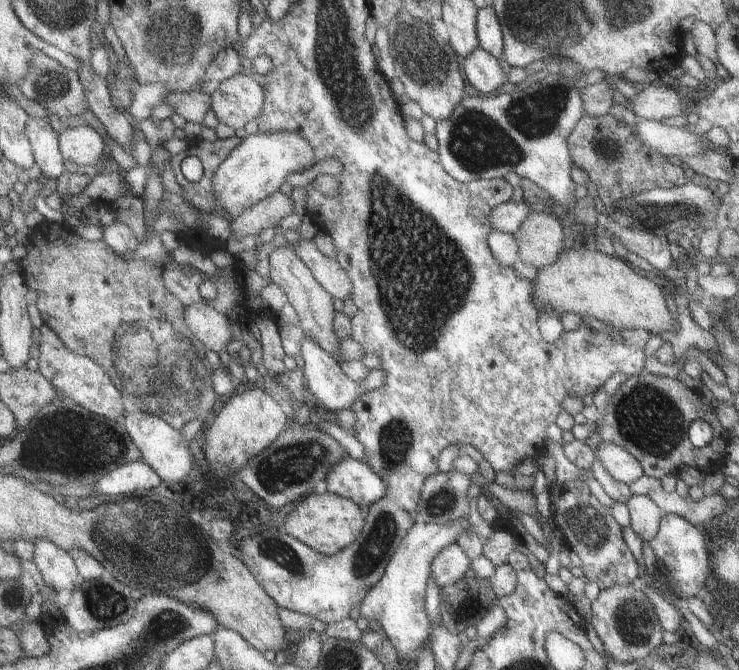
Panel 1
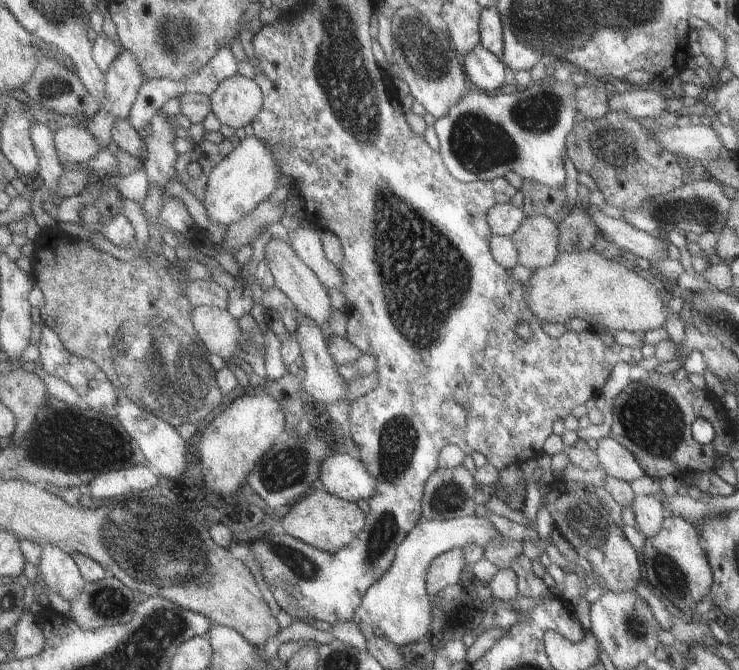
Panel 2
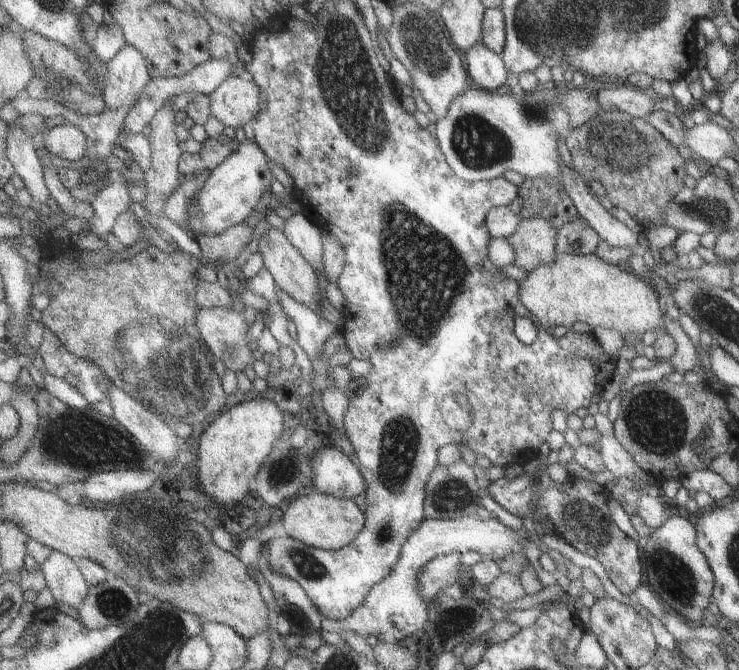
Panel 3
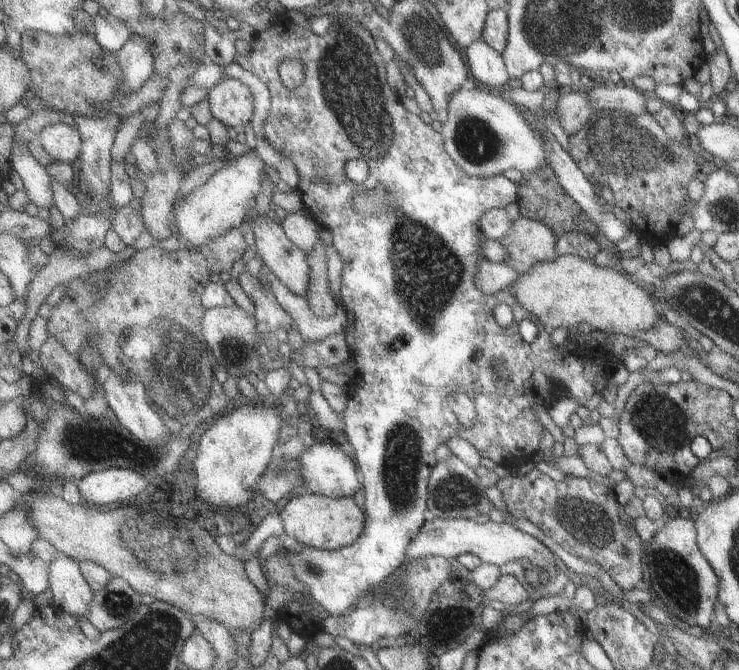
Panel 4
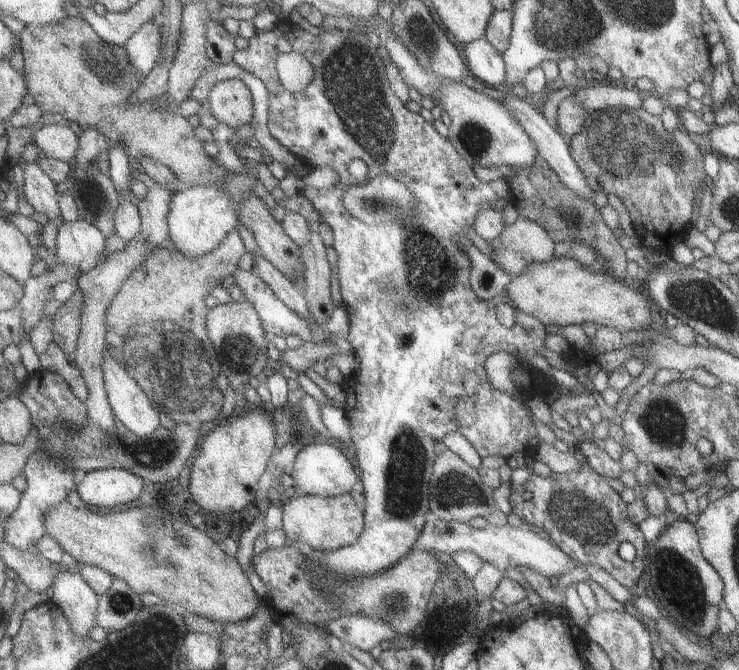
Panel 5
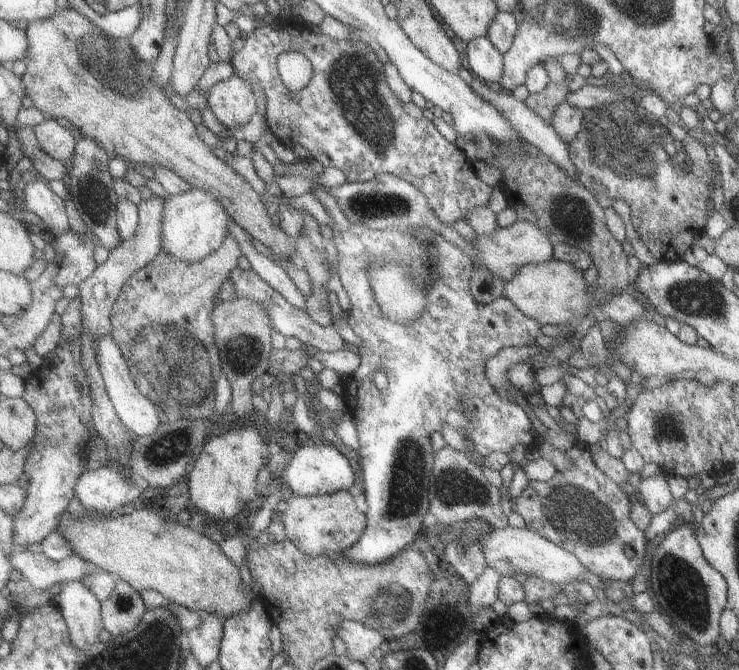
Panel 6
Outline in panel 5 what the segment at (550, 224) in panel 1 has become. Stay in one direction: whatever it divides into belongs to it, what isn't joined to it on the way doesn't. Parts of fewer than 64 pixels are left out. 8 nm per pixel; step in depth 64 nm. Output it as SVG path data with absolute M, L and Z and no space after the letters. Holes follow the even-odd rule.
M517 217L512 224L489 239L488 257L512 277L517 276L528 264L540 263L554 256L555 243L545 229L536 222Z

